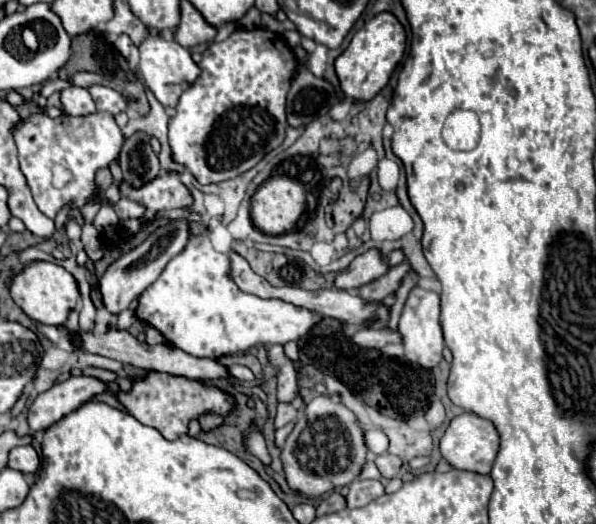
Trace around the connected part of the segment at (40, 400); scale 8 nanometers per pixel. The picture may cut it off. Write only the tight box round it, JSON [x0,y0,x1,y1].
[28,377,108,433]

